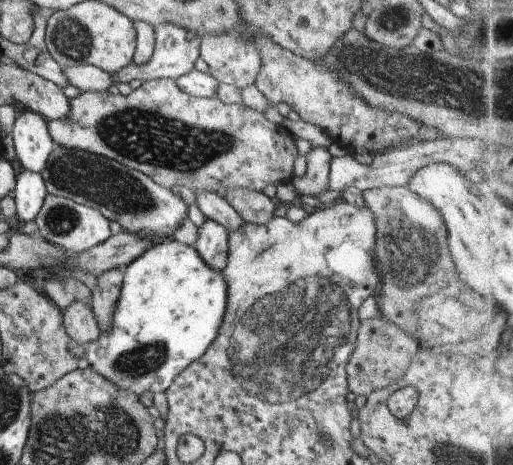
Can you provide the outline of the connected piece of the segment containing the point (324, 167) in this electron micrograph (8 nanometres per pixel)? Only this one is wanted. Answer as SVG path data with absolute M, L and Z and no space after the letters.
M311 146L304 158L306 160L305 174L292 177L290 181L301 195L302 201L311 202L314 194L327 189L328 166L332 156L329 155L327 147Z

